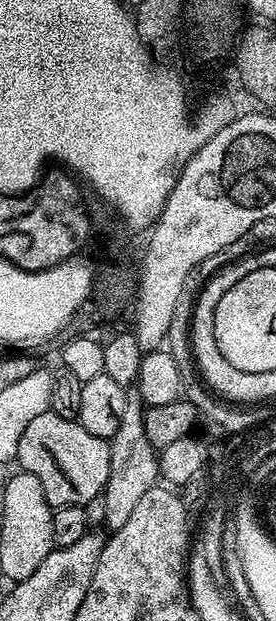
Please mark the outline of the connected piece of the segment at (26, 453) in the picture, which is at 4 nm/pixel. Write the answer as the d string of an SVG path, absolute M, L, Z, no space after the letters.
M52 411L35 415L19 439L19 451L16 464L26 473L35 475L43 483L43 495L54 509L68 505L85 505L91 499L102 496L105 492L107 475L111 471L109 441L104 437L91 435L81 422L63 419Z

